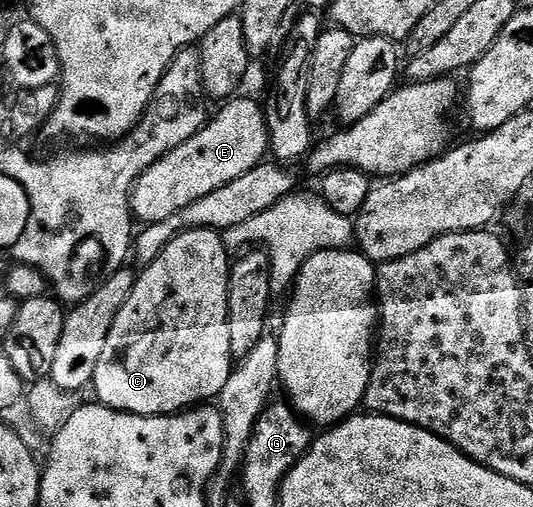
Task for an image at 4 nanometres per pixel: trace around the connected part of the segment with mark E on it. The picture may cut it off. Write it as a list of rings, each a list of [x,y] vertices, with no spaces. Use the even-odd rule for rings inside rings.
[[[233,97],[223,104],[220,112],[213,114],[207,125],[190,141],[178,145],[178,149],[168,151],[163,158],[158,160],[150,169],[140,175],[139,180],[132,188],[132,211],[133,216],[143,224],[152,224],[168,219],[186,209],[186,205],[194,205],[206,193],[214,193],[214,189],[222,189],[222,185],[230,185],[230,181],[238,181],[242,173],[250,173],[250,169],[260,166],[265,162],[269,154],[268,145],[268,116],[265,108],[260,107],[252,99],[240,99]]]

